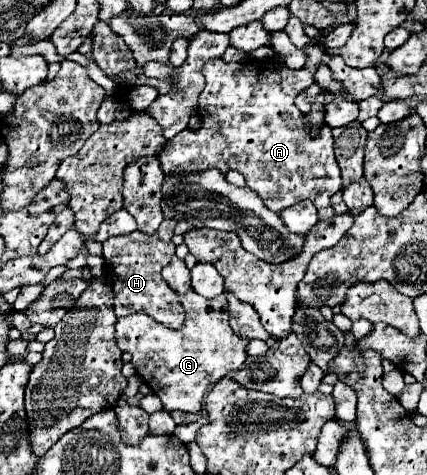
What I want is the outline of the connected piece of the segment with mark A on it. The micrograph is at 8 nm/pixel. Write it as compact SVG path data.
M314 45L306 55L308 63L298 71L274 61L206 61L202 69L206 87L198 101L202 127L198 131L184 129L174 139L166 141L160 153L164 173L202 171L210 167L226 173L236 169L272 211L280 213L302 199L310 199L318 209L320 221L332 219L334 209L330 197L342 189L338 163L334 159L332 129L324 125L316 139L310 137L302 113L294 105L296 95L314 83L314 73L324 55L324 47Z

